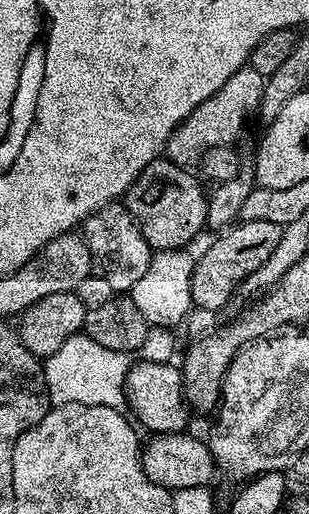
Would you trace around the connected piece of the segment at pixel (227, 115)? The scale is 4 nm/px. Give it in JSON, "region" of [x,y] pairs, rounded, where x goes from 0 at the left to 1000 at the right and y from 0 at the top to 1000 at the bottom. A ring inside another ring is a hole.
{"region":[[[799,128],[780,132],[686,191],[673,191],[576,249],[573,257],[550,267],[544,282],[547,302],[566,319],[592,323],[628,323],[650,313],[657,302],[686,288],[728,288],[754,282],[757,270],[783,253],[783,239],[796,233],[796,224],[812,224],[816,196],[828,183],[845,181],[854,150]],[[553,296],[553,298],[550,298]],[[628,319],[628,321],[615,321]]]}

